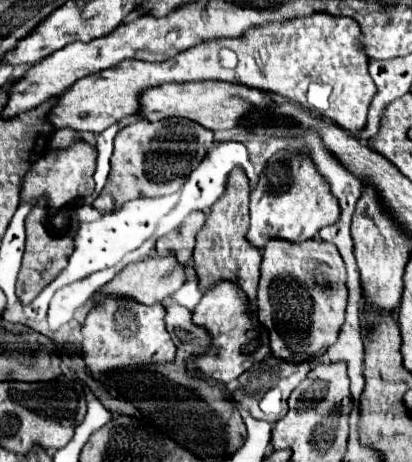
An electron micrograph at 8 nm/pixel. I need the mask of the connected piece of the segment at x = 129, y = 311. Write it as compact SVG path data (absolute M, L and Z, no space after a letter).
M104 299L102 303L98 303L98 307L92 307L92 311L88 313L84 327L82 327L82 353L84 353L84 361L88 365L88 369L98 375L116 367L124 367L130 363L154 363L154 361L172 361L176 355L176 347L170 339L170 333L166 331L166 307L162 303L156 305L142 305L142 303L134 303L134 299Z

